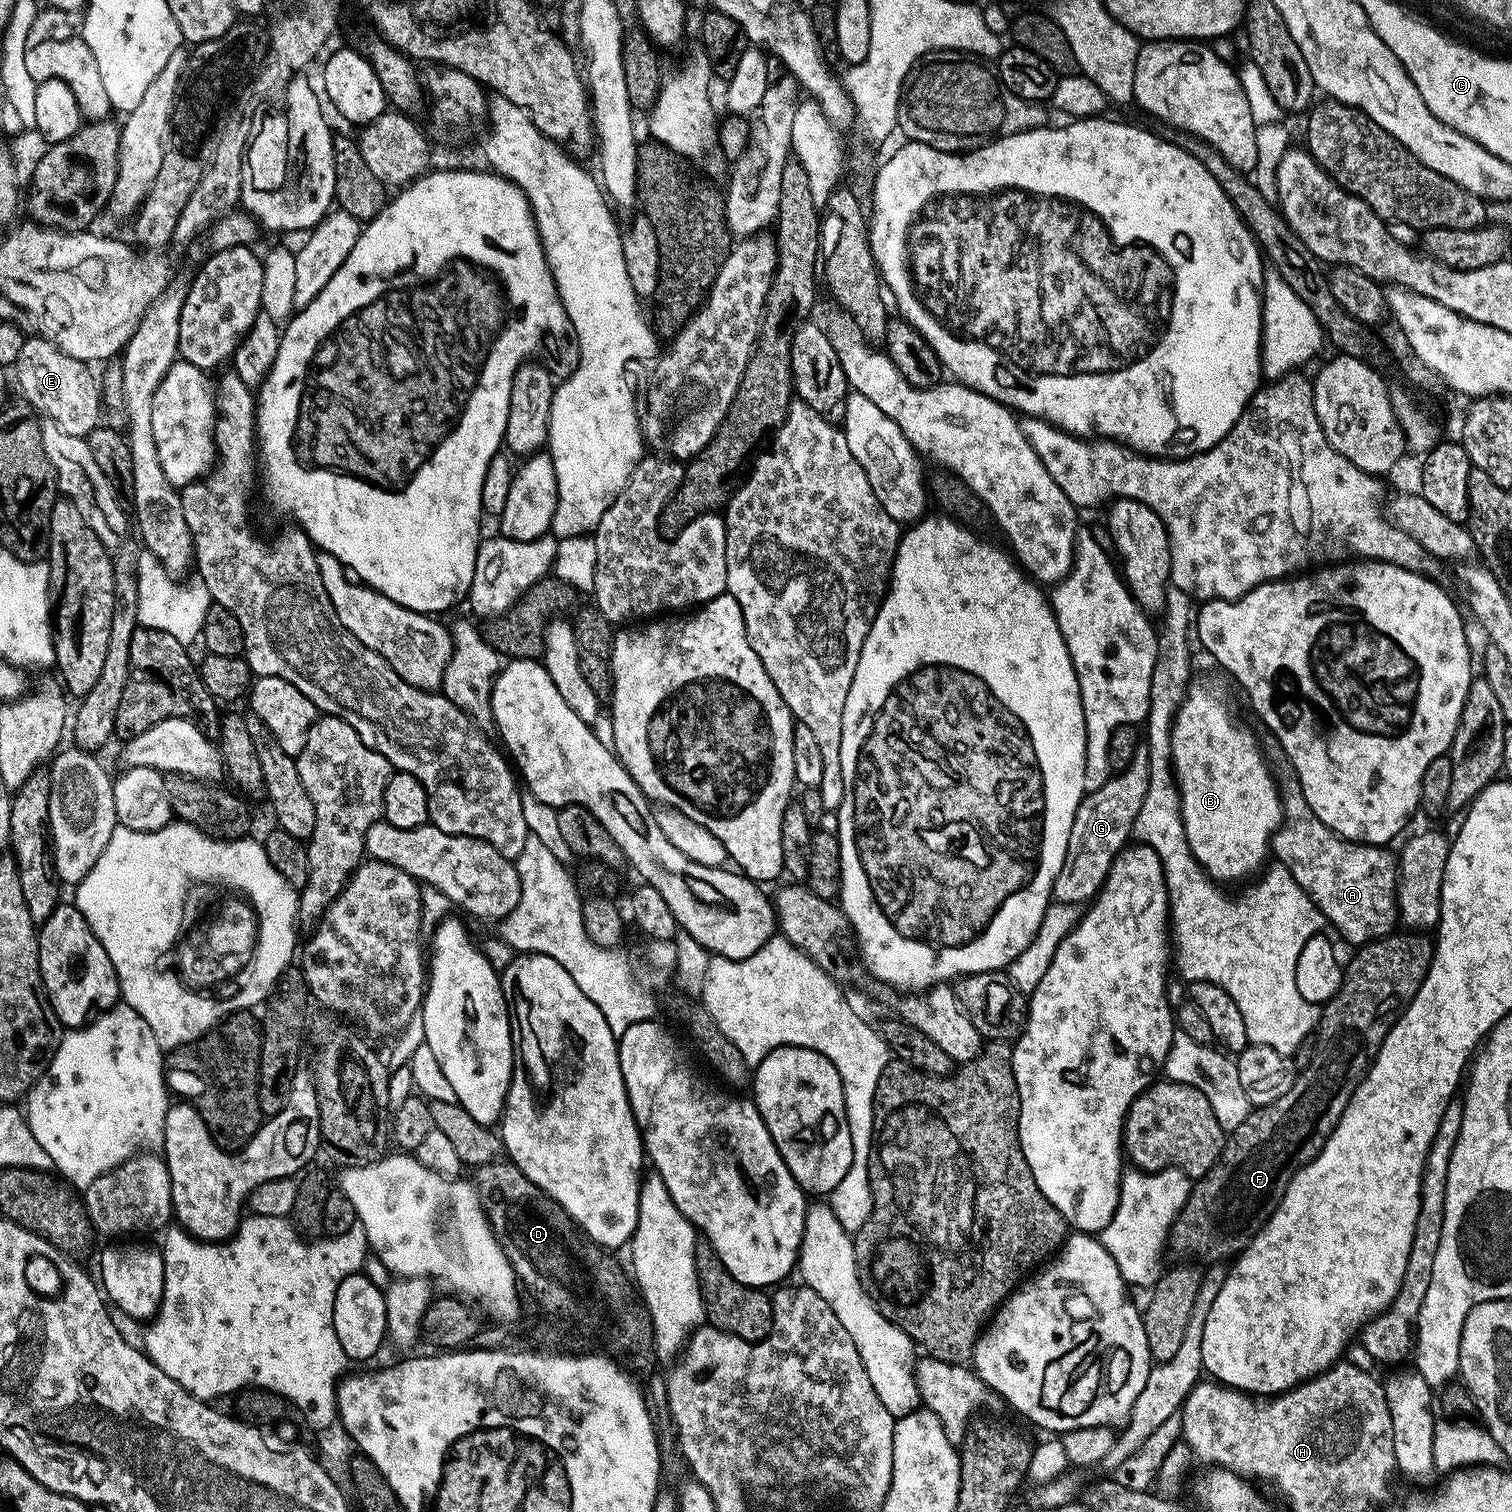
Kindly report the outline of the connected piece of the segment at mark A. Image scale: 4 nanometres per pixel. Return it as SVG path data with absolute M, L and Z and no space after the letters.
M1295 775L1280 776L1280 801L1284 804L1284 822L1272 836L1270 852L1294 874L1298 886L1320 907L1325 921L1333 924L1350 943L1363 946L1381 939L1397 927L1396 881L1398 860L1384 846L1357 844L1326 827L1310 810Z

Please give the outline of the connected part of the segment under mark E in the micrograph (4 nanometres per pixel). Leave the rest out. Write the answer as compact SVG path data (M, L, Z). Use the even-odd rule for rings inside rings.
M43 338L25 339L24 345L20 348L20 353L14 365L14 380L20 383L20 388L24 391L23 399L31 404L37 413L42 412L43 417L53 420L60 431L68 438L84 438L88 433L101 423L100 412L102 413L101 385L97 377L92 377L92 372L87 363L83 360L75 360L67 356L61 348L56 348Z

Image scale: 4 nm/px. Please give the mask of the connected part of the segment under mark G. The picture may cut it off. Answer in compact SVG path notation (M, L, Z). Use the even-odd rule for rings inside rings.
M1142 746L1134 754L1134 762L1130 762L1126 770L1109 775L1108 781L1101 788L1087 793L1081 800L1074 814L1074 826L1068 835L1068 849L1062 870L1058 870L1058 878L1054 878L1052 900L1055 903L1078 906L1091 901L1100 891L1116 855L1133 835L1138 810L1142 810L1142 802L1146 798L1149 778L1148 750Z

